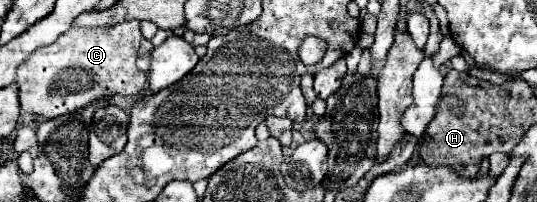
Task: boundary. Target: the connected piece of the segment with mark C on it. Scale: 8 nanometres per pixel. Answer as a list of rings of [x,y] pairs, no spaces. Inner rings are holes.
[[[136,20],[98,28],[72,26],[54,44],[30,54],[30,58],[18,68],[16,82],[20,86],[22,110],[56,118],[114,94],[142,98],[148,76],[136,68],[140,38],[140,24]]]

